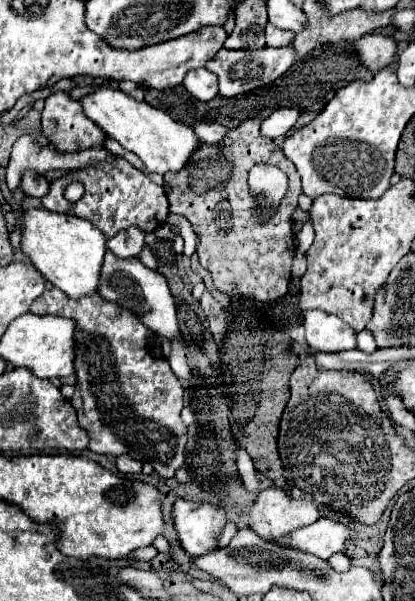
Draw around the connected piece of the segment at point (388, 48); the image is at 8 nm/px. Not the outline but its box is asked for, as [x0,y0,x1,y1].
[352,33,398,73]

